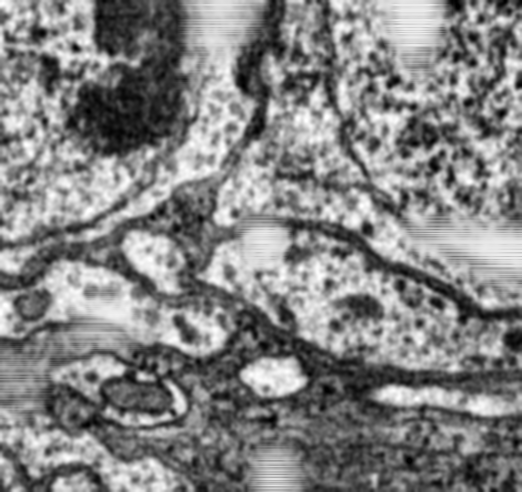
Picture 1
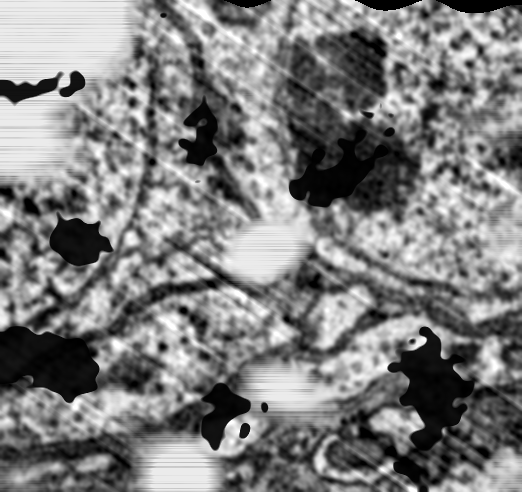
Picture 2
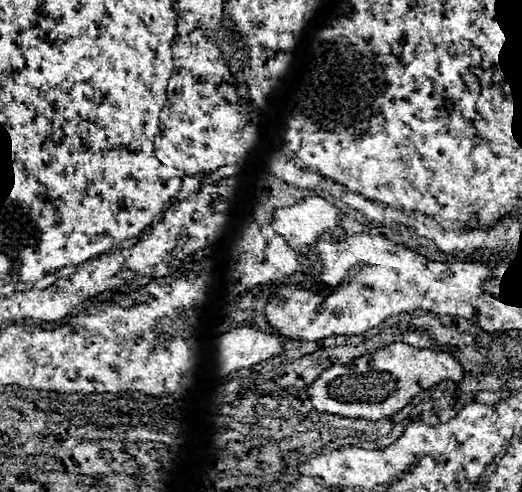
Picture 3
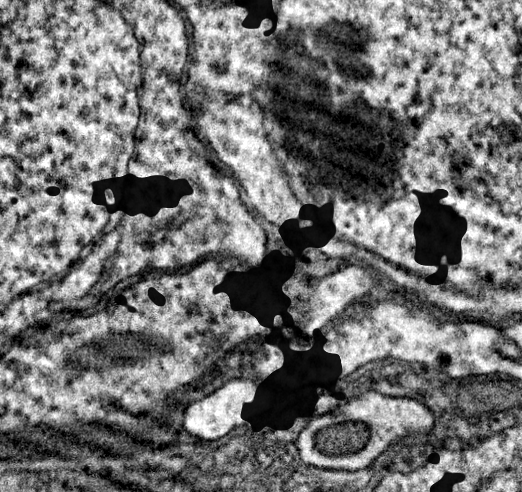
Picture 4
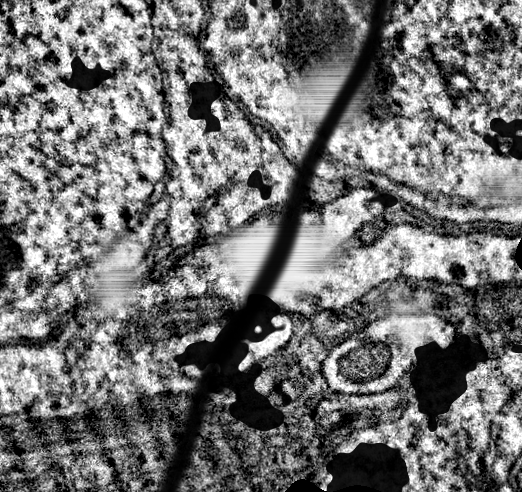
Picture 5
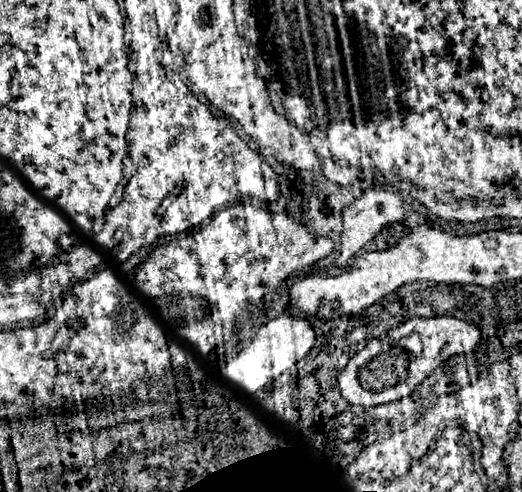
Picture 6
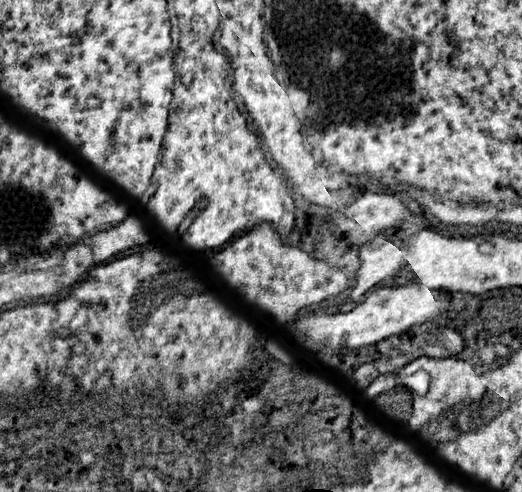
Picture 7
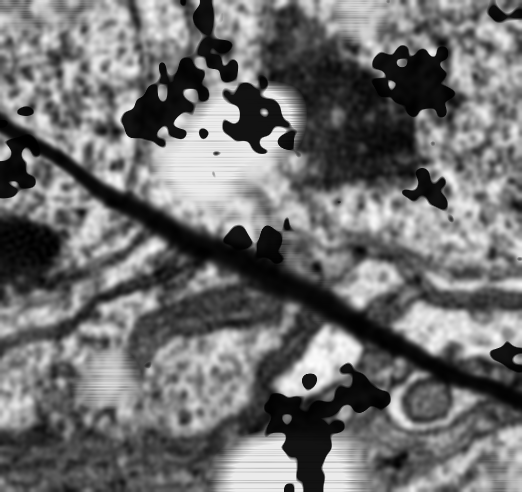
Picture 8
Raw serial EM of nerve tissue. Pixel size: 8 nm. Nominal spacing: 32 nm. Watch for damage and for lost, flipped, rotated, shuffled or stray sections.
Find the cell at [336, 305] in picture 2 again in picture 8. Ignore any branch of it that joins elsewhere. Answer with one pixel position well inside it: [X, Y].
[353, 296]

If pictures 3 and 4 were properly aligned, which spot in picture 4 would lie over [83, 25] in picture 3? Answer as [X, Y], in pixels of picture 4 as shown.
[60, 76]

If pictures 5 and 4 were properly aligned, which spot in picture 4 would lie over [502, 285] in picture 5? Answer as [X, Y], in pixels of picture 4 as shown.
[485, 378]

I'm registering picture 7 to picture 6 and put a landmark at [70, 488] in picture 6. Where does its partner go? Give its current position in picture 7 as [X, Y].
[70, 475]

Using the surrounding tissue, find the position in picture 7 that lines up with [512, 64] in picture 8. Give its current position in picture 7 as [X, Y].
[511, 5]

